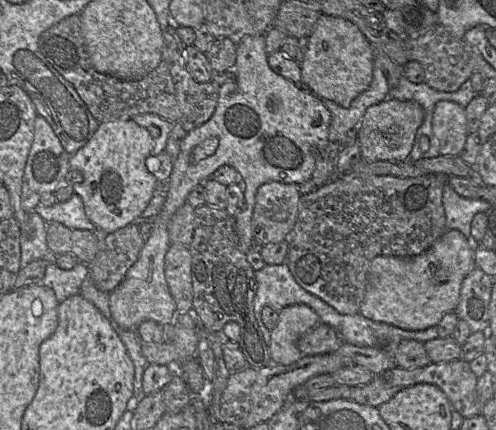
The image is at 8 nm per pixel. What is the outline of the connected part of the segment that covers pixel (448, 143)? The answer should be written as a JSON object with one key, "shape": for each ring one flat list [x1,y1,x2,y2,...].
{"shape":[[439,101,434,108,432,130,439,141,439,151,442,156,459,156,468,137,468,127,465,108,452,101]]}

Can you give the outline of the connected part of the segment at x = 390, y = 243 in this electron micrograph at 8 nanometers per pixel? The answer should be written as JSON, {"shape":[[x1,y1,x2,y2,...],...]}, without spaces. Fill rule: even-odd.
{"shape":[[349,171,315,191,301,195,296,223,286,239,286,264,295,281,340,314,360,313,369,266,375,257,418,255,431,247,447,230,442,196,448,177,446,174,424,174,417,178,399,178]]}

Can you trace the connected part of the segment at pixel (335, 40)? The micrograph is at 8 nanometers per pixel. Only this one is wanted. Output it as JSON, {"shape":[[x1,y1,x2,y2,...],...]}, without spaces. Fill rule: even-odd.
{"shape":[[321,15,312,34,308,37,308,46,300,63,303,84,320,99,331,100,348,108,351,102,366,91,373,79,374,49,360,29,341,17]]}

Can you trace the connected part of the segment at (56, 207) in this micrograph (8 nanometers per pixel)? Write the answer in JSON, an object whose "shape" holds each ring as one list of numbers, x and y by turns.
{"shape":[[76,193,65,202,56,202,49,207,38,205,33,211,37,212,46,222,56,221,70,229,98,230,87,218,83,200]]}

